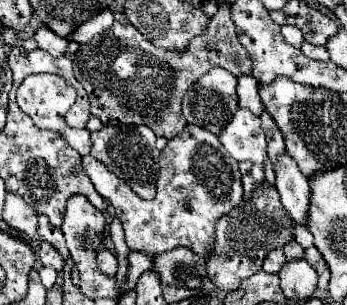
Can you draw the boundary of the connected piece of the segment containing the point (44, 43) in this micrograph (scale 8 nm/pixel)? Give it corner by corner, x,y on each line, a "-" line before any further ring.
39,27
35,37
33,37
39,45
39,49
51,53
53,57
61,57
61,55
67,55
67,47
69,47
69,41
67,39
61,39
59,35
55,35
53,31
49,31
49,27

